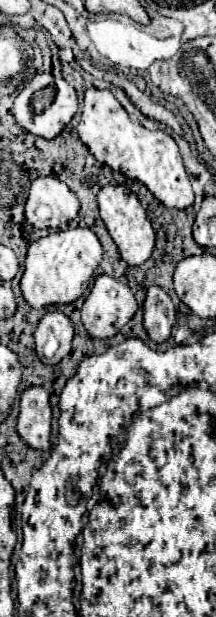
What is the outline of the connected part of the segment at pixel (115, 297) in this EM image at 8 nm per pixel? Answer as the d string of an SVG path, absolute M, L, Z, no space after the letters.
M99 274L81 308L81 322L91 338L111 338L133 318L137 308L127 284Z

